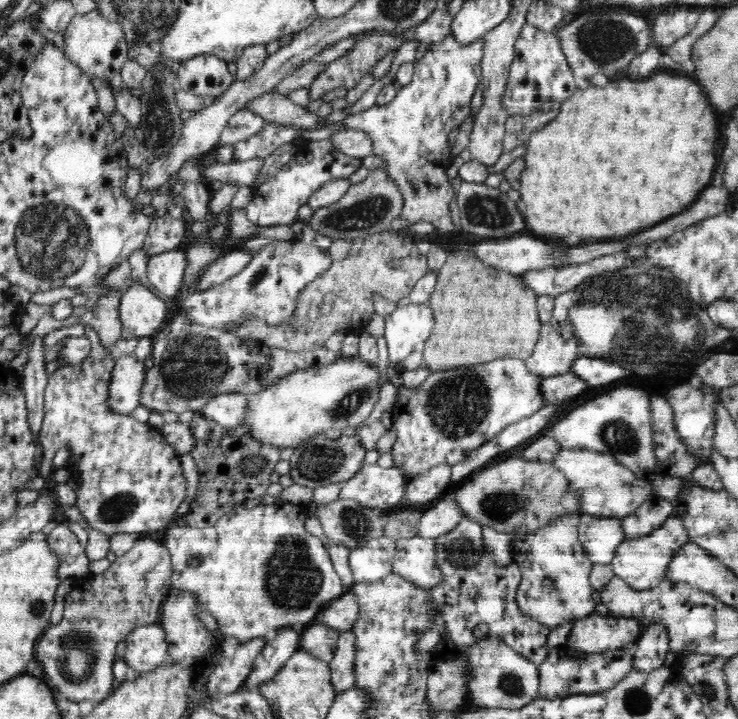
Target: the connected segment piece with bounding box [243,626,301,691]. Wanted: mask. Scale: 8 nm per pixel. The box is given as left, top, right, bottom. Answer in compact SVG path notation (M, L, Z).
M290 626L278 628L277 638L274 642L266 642L259 656L248 674L244 691L258 689L261 683L268 682L280 667L300 650L301 629Z

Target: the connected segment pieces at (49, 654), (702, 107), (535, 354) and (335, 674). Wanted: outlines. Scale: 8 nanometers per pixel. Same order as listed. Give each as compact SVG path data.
M140 537L133 547L110 564L102 574L90 574L86 578L78 578L68 592L64 601L64 618L59 624L52 624L44 638L36 644L36 658L42 664L44 676L48 684L55 689L60 699L72 702L99 703L111 693L115 684L113 673L115 653L119 642L125 640L138 626L158 623L160 606L173 588L171 583L172 563L171 554L163 541Z
M656 73L644 79L632 79L626 77L619 81L609 81L608 86L596 88L590 84L590 88L577 89L570 98L561 103L560 110L546 126L532 131L527 140L527 151L523 156L525 168L520 176L521 199L526 204L523 217L528 232L538 238L558 241L565 246L578 247L586 242L592 242L592 238L604 238L614 240L631 236L648 229L662 218L676 216L684 212L698 198L698 195L709 185L715 182L719 170L718 156L716 156L716 142L718 142L718 122L714 120L714 110L708 106L708 98L704 96L702 88L694 84L694 79L688 75L668 75L667 73Z
M548 322L541 324L534 350L525 363L528 371L544 379L571 372L573 360L578 357L577 338L563 340L559 331Z
M352 630L339 633L333 660L328 663L331 683L336 692L341 693L356 687L353 676L354 659L356 659L356 637Z

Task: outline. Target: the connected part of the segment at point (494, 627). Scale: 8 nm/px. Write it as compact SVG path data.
M462 518L448 534L442 534L436 541L436 566L442 573L442 582L431 589L433 599L438 606L438 611L446 619L446 631L450 634L451 641L456 646L472 646L476 638L484 638L485 635L495 634L503 638L508 648L514 649L521 656L528 658L533 664L540 666L546 662L550 648L547 646L548 633L550 628L538 623L535 619L528 618L522 614L516 602L516 592L518 590L522 573L520 567L514 562L508 566L496 566L491 550L486 548L482 538L482 526L477 521Z

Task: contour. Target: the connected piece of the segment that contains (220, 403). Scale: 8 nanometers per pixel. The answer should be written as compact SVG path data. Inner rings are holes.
M242 393L218 394L198 412L220 426L233 429L246 418L250 396Z

